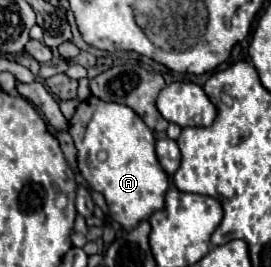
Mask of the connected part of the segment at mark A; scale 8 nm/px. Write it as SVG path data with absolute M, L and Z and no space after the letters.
M90 96L80 102L78 114L70 118L70 134L76 138L78 168L92 190L106 198L110 216L124 228L134 228L140 220L146 220L154 210L164 208L164 196L168 192L168 176L160 168L154 146L152 130L124 104L108 104Z

